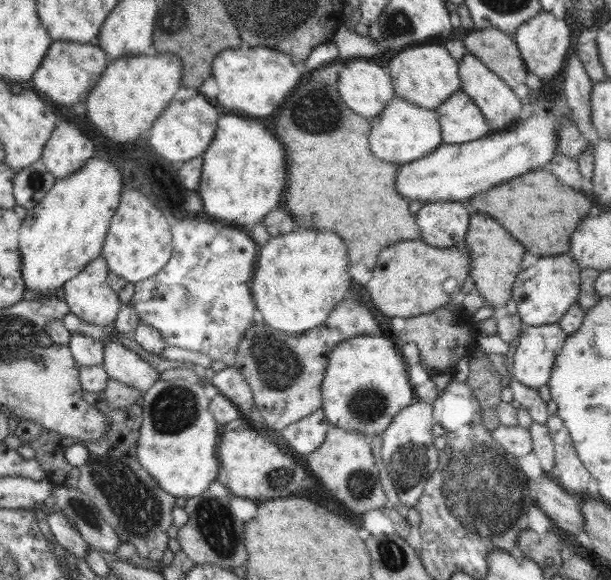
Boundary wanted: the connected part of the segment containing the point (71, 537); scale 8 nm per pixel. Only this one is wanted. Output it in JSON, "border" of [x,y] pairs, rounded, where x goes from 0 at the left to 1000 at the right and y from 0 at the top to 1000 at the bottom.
{"border":[[[103,884],[79,886],[77,903],[97,940],[126,962],[141,962],[142,950],[149,945]]]}

